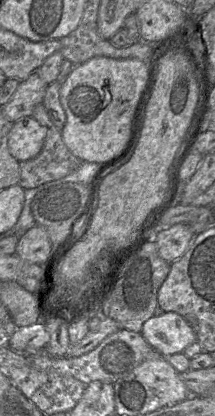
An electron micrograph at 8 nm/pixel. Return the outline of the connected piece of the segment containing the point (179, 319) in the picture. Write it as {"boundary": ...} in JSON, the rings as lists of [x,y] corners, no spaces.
{"boundary":[[[162,312],[147,320],[141,335],[161,355],[169,357],[197,341],[196,333],[188,321],[176,312]]]}

